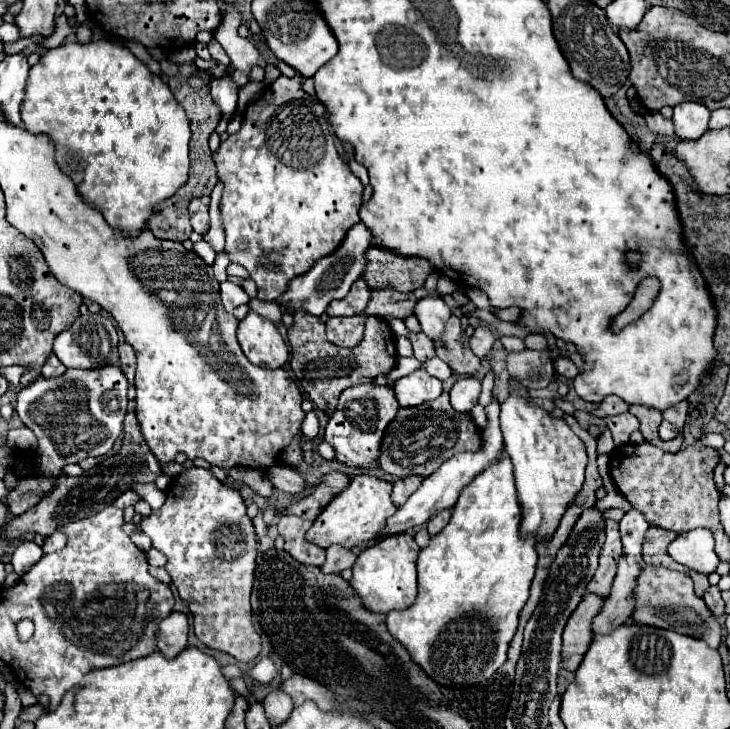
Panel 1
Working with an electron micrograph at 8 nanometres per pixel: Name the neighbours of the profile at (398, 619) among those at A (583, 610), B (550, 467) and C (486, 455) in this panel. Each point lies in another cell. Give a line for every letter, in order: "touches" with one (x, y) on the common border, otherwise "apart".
A: apart
B: touches (519, 503)
C: touches (469, 483)

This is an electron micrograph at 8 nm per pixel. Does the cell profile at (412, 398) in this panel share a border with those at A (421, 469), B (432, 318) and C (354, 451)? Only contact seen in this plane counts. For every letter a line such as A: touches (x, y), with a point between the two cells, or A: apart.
A: touches (422, 403)
B: apart
C: touches (395, 397)

